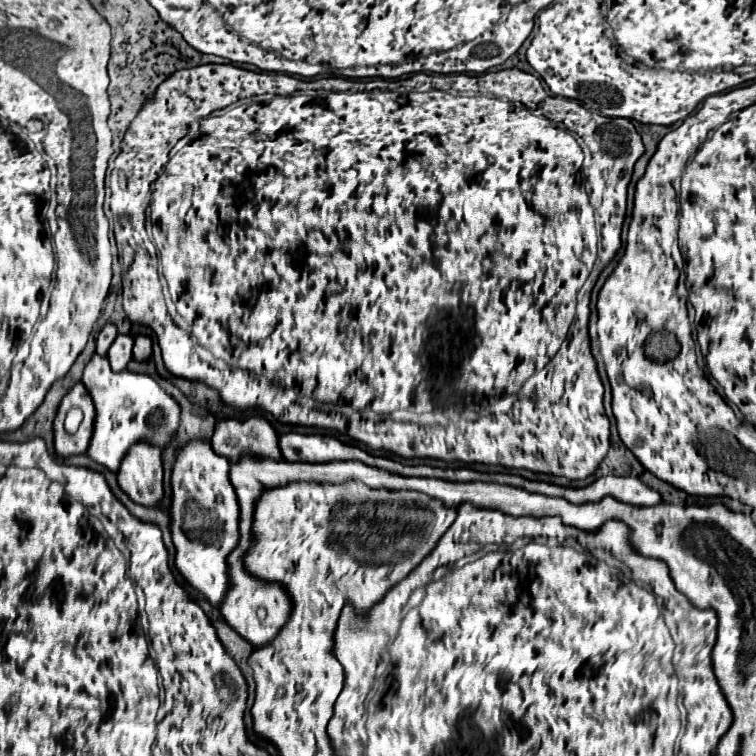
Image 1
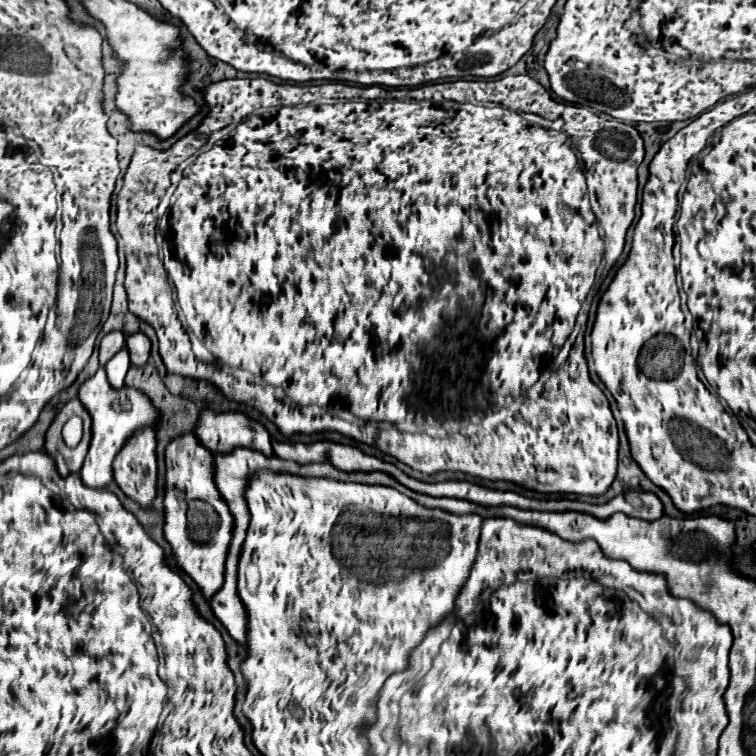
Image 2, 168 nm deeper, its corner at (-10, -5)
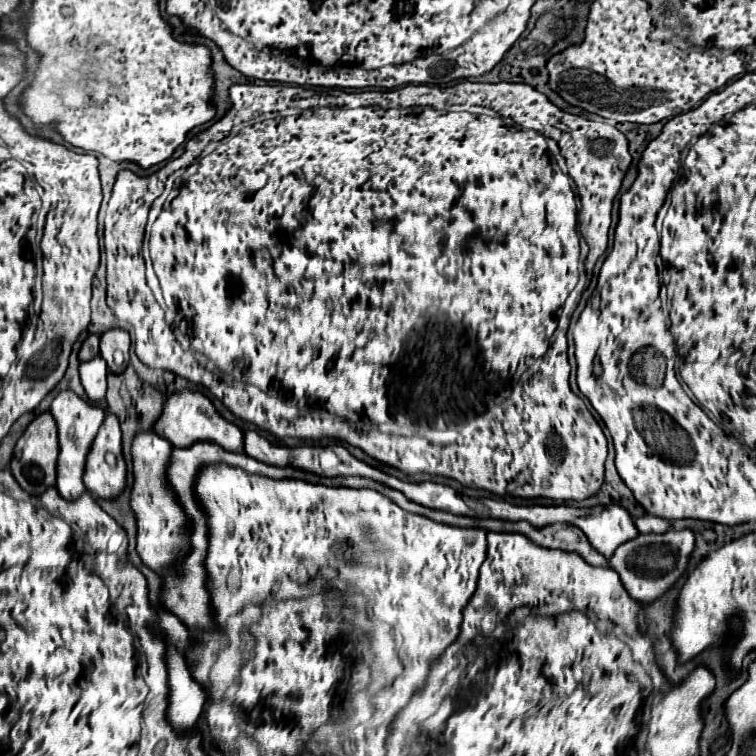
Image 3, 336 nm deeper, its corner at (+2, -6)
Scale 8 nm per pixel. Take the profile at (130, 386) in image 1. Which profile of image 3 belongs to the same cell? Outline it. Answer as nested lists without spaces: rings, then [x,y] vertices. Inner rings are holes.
[[[72,390],[60,392],[52,406],[50,406],[52,416],[58,422],[58,438],[60,438],[60,458],[58,458],[58,480],[56,488],[66,500],[76,500],[80,494],[84,494],[84,460],[88,456],[88,450],[96,438],[96,430],[100,430],[100,422],[106,418],[106,410],[96,406],[90,400],[80,398]]]

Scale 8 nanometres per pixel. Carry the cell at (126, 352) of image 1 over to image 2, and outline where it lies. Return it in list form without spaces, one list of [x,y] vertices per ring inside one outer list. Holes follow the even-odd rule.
[[[122,349],[120,353],[116,353],[104,367],[108,383],[112,385],[112,389],[122,389],[124,387],[124,377],[128,373],[130,361],[128,361],[128,351]]]

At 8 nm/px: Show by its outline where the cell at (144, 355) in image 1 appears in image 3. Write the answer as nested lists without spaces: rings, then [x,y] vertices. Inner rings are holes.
[[[108,330],[100,336],[100,356],[112,372],[124,372],[130,362],[130,334],[126,330]]]

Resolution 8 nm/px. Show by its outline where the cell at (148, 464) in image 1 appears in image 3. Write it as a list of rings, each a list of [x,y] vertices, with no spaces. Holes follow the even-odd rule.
[[[108,414],[90,448],[84,484],[98,498],[116,498],[126,488],[126,474],[120,420],[114,414]]]

